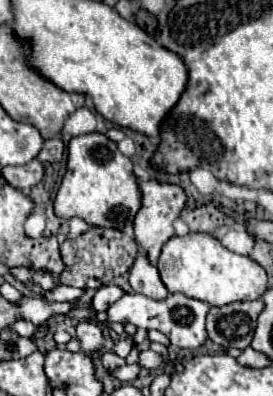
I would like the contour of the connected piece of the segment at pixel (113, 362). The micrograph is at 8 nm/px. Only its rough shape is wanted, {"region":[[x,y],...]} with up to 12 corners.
{"region":[[106,353],[102,365],[108,373],[114,373],[118,367],[126,365],[116,353]]}

